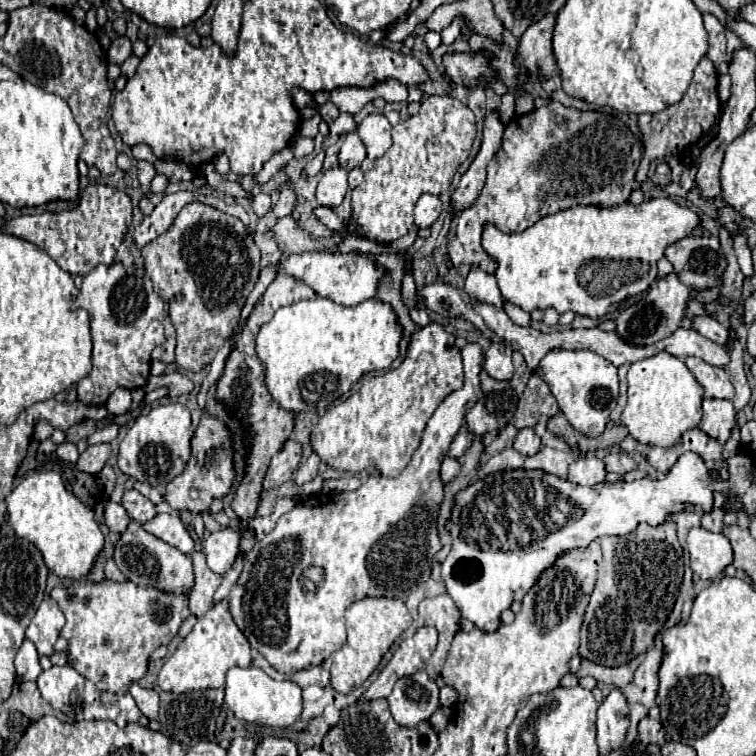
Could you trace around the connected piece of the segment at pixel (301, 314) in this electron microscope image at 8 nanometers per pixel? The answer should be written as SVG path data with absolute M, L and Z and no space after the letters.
M315 297L291 303L275 311L275 317L259 329L257 335L257 355L265 363L265 383L275 397L275 401L289 411L309 411L327 409L341 395L345 395L363 373L389 369L399 357L399 341L403 337L403 327L389 303L367 299L357 307L343 307L331 299Z

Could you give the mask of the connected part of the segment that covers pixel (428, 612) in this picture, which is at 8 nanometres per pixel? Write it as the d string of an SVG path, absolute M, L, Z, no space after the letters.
M447 593L439 597L423 599L419 605L419 615L425 619L425 625L435 625L435 629L439 631L439 645L425 667L429 677L435 679L441 673L441 665L447 657L453 635L459 631L461 615L459 615L457 605L453 603L453 599Z

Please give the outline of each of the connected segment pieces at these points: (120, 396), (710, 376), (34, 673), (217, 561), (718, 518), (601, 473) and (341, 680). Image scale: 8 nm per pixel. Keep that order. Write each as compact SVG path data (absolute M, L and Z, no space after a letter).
M117 389L115 393L111 393L111 397L107 399L107 411L111 415L125 415L131 407L131 391L129 389Z
M687 357L685 365L689 367L689 371L695 375L699 385L703 387L705 398L733 399L735 389L725 369L709 365L703 359L695 359L695 357Z
M25 639L23 645L17 651L15 669L17 669L18 681L36 681L39 673L41 673L37 649L35 649L35 645L29 639Z
M225 527L221 531L215 531L211 533L207 539L205 539L205 557L207 557L207 565L211 571L219 573L219 575L225 575L233 561L237 559L237 553L239 553L239 533L231 527Z
M715 493L715 507L711 513L703 515L701 527L713 533L721 533L723 531L723 505L725 505L725 497L721 493Z
M583 457L569 465L569 481L577 485L597 485L605 479L605 475L605 465L597 457Z
M361 599L355 601L345 611L345 623L347 623L347 643L335 651L333 665L331 665L331 685L337 693L347 695L353 689L361 687L375 667L381 663L383 655L389 651L393 641L411 625L411 615L401 599Z

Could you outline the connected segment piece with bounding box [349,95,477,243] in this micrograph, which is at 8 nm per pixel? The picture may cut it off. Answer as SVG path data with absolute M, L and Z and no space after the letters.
M447 95L425 97L421 101L421 109L417 115L393 127L393 145L387 149L387 153L381 159L375 161L375 167L365 173L363 183L351 191L349 227L353 229L353 233L357 233L359 237L381 241L381 243L389 243L407 235L407 231L413 227L413 207L417 199L421 197L421 193L449 191L453 175L457 173L459 165L469 157L475 133L477 133L475 115L459 99L453 99Z

